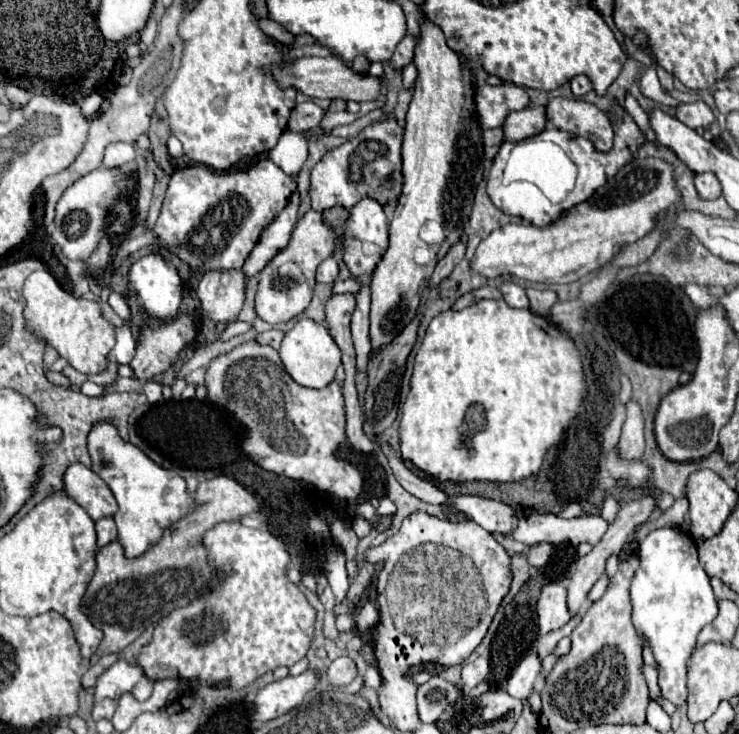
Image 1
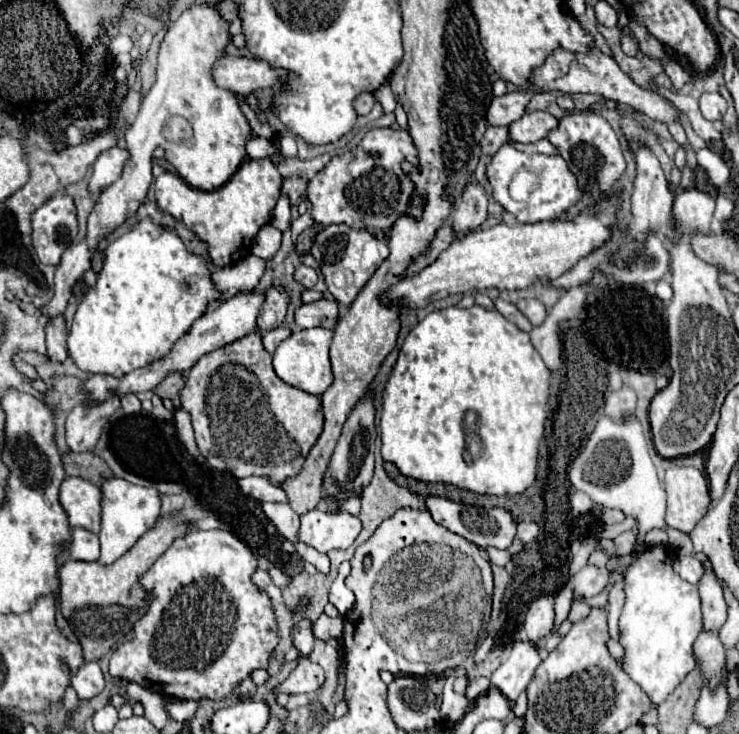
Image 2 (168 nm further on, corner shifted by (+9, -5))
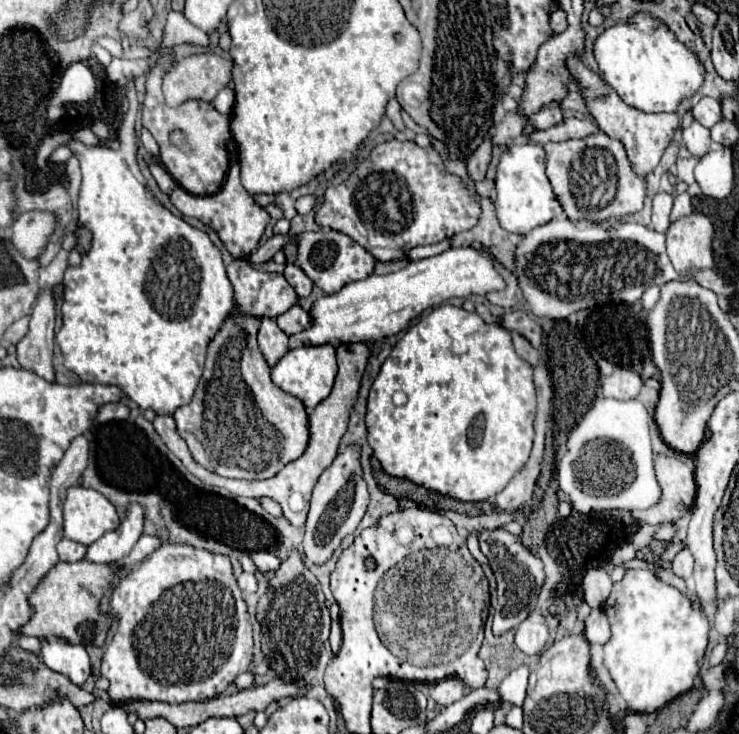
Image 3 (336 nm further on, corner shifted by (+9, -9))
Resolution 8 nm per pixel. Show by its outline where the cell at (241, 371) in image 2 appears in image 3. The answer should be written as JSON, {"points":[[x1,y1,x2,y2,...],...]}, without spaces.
{"points":[[231,312,223,322,221,330,209,344,207,360,201,376,201,390,195,392,191,404,179,408,173,414,177,424,177,434,187,442,191,456,195,462,205,466,207,470,237,480,265,480,275,476,285,464,299,458,307,448,307,412,303,402,279,390,269,376,269,366,261,356,257,346,257,330,261,320,257,316,243,316,239,312]]}

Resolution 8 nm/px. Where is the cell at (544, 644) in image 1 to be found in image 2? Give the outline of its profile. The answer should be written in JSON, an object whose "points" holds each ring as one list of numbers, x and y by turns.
{"points":[[575,602,575,604,571,606,571,612,569,612,569,622,575,624,575,622,583,620,587,614,589,614,589,606,587,606,585,602]]}

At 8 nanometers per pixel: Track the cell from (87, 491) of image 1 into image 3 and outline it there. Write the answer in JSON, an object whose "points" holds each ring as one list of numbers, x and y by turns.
{"points":[[73,486,67,490,67,500,63,504,63,530,65,538,89,546,105,532,119,528,123,516,103,494]]}

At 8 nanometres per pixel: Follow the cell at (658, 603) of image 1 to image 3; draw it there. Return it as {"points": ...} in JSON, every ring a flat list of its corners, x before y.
{"points":[[629,570,623,580,613,584,611,596,603,604,603,612,611,624,611,638,603,644,603,664,625,702,627,712,651,714,669,704,673,698,689,692,699,676,699,664,709,646,709,620,703,608,693,608,691,600,677,588,655,578,651,570]]}

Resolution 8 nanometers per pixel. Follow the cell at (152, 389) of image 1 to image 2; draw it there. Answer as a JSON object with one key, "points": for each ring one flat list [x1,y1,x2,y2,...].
{"points":[[125,394,121,398,121,410,125,414,137,414,137,412,141,412,141,400,135,394]]}

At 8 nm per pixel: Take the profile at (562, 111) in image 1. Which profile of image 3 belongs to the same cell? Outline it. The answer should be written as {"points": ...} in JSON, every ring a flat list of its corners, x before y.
{"points":[[599,132,585,140,547,142,547,176,565,216,571,222,589,220,595,224,617,224,623,216,641,212,647,196,645,178,637,176,619,140]]}

